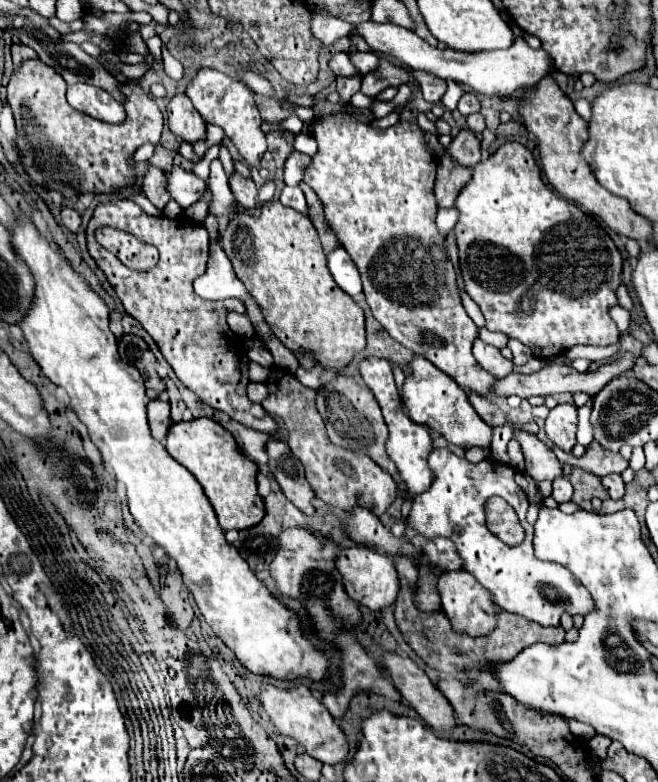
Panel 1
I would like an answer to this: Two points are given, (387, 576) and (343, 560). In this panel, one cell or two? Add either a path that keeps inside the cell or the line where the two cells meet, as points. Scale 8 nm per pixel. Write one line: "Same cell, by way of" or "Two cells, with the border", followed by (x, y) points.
Same cell, by way of (349, 570)

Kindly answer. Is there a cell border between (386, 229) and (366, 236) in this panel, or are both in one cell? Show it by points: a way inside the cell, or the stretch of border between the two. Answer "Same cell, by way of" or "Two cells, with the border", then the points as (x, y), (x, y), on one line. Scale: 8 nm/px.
Same cell, by way of (377, 232)

